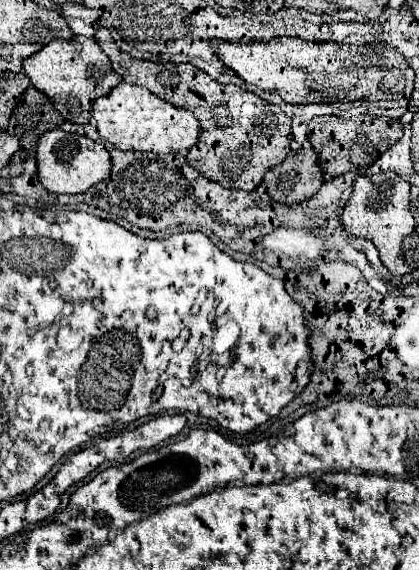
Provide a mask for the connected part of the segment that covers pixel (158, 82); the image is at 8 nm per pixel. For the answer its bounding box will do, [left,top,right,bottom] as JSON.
[104,44,292,192]

